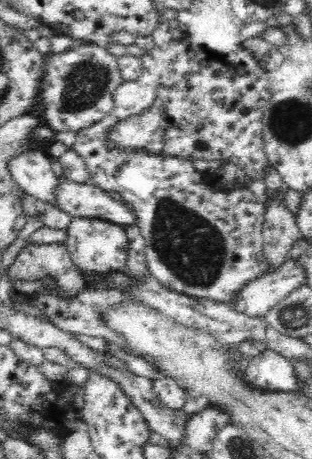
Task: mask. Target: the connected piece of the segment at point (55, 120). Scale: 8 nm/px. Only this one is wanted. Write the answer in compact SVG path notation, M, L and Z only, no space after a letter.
M84 43L62 53L52 53L45 62L40 98L46 124L56 135L70 137L102 120L105 117L104 104L113 110L112 92L116 92L125 80L120 74L117 57L109 54L106 47Z

